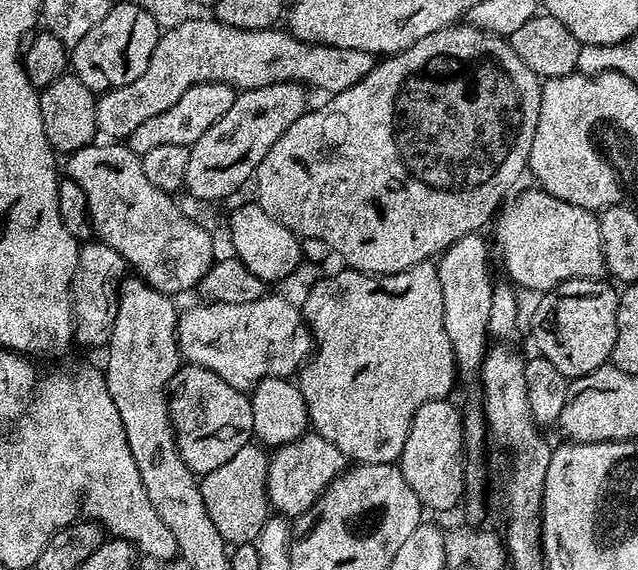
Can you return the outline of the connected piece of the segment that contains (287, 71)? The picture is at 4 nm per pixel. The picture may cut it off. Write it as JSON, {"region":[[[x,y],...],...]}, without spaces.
{"region":[[[189,19],[178,27],[161,32],[154,47],[154,55],[150,55],[150,63],[146,63],[146,71],[142,71],[142,75],[138,75],[134,83],[126,83],[126,87],[99,94],[96,103],[96,128],[103,136],[104,133],[108,136],[105,138],[127,139],[146,119],[166,111],[168,107],[178,103],[178,99],[181,99],[186,91],[190,91],[190,87],[202,83],[222,83],[231,85],[237,91],[243,91],[266,87],[270,83],[295,81],[305,87],[313,85],[314,88],[321,89],[324,95],[341,93],[346,91],[346,87],[354,87],[354,83],[366,79],[366,75],[370,75],[377,62],[377,58],[366,51],[343,49],[333,45],[309,45],[280,27],[246,31],[238,27],[226,27],[215,19]]]}

